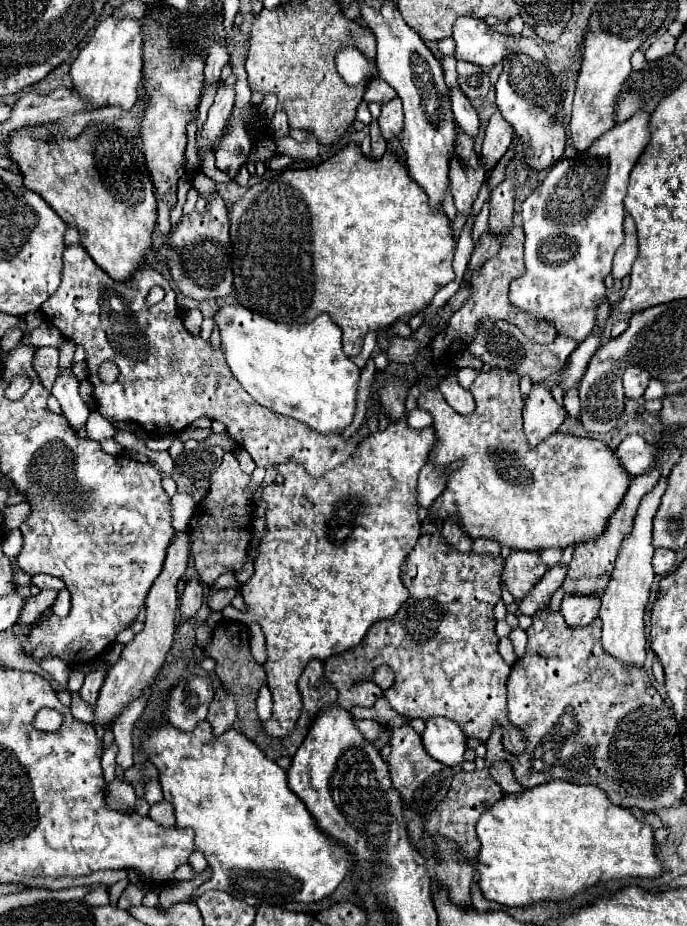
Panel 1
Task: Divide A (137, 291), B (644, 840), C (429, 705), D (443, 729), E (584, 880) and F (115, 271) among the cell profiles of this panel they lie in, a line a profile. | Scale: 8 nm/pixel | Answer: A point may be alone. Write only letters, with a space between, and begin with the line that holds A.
A
B E
C
D
F

